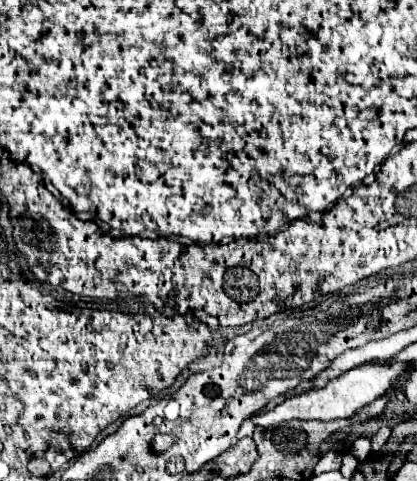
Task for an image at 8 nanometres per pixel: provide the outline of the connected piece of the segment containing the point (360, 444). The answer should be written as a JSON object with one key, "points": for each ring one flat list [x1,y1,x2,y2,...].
{"points":[[356,438,354,442,354,448,352,448,352,454,364,462,368,456,370,456,370,440,368,438]]}

